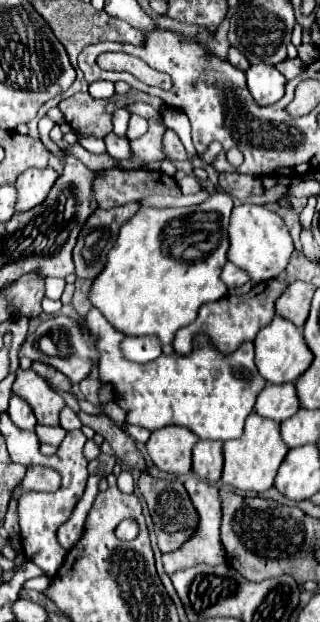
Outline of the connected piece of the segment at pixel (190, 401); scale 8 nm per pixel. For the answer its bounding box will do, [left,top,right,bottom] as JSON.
[84,309,266,441]

